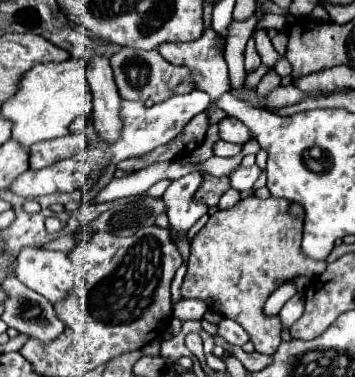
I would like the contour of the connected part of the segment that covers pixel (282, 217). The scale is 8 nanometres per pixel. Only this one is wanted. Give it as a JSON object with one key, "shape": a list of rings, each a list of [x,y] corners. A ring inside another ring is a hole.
{"shape":[[[254,195],[240,199],[232,209],[216,211],[214,215],[210,215],[208,223],[194,235],[190,245],[188,273],[184,277],[180,293],[186,299],[202,299],[210,311],[238,321],[248,331],[256,351],[272,355],[280,345],[282,323],[278,315],[264,313],[266,299],[288,279],[294,279],[296,275],[318,277],[326,269],[324,261],[312,261],[302,255],[300,241],[302,241],[302,221],[288,215],[288,199],[276,199],[276,197],[258,199]]]}

